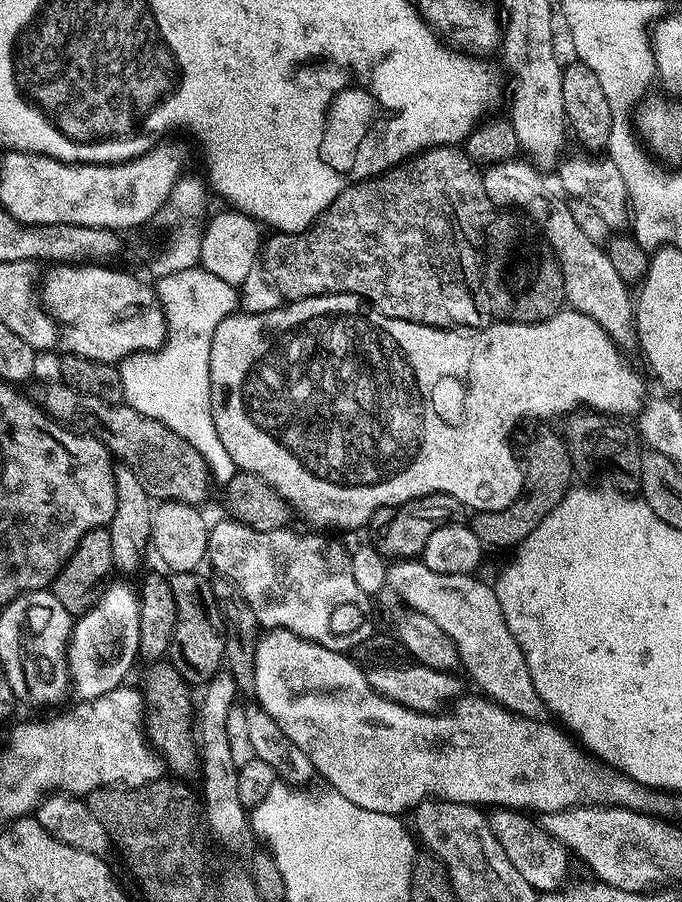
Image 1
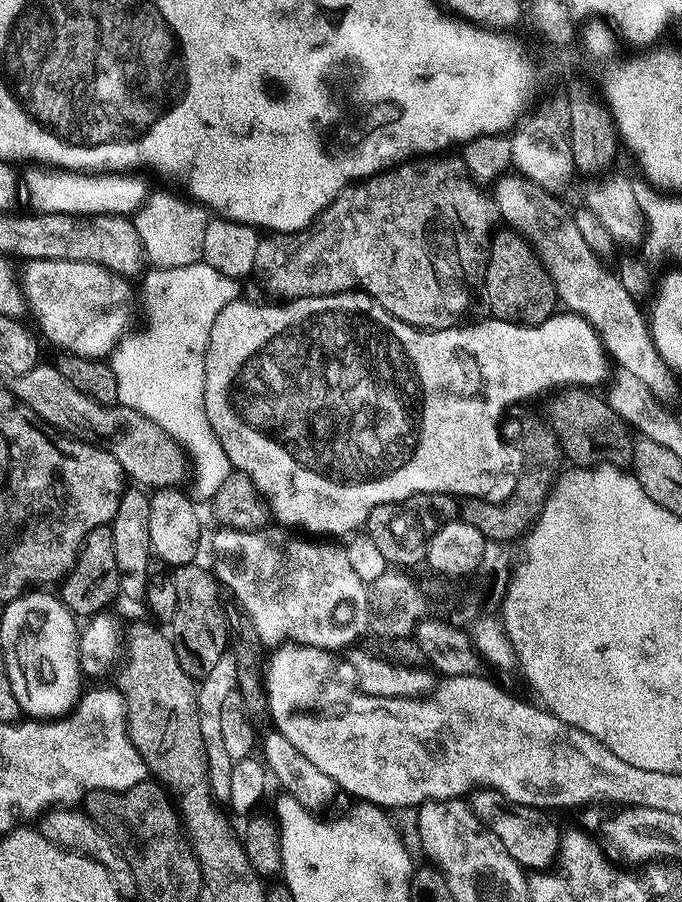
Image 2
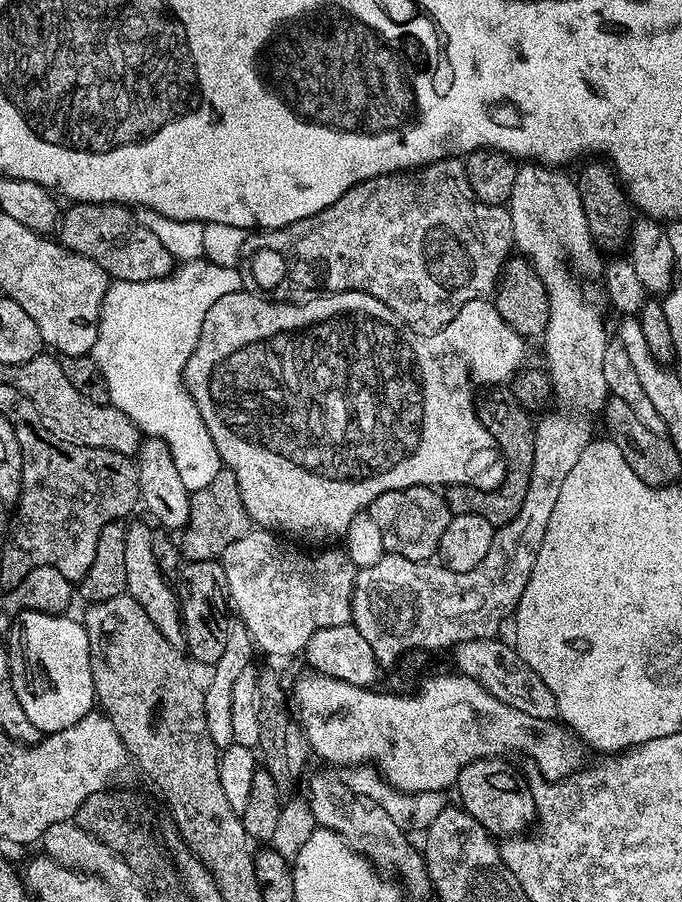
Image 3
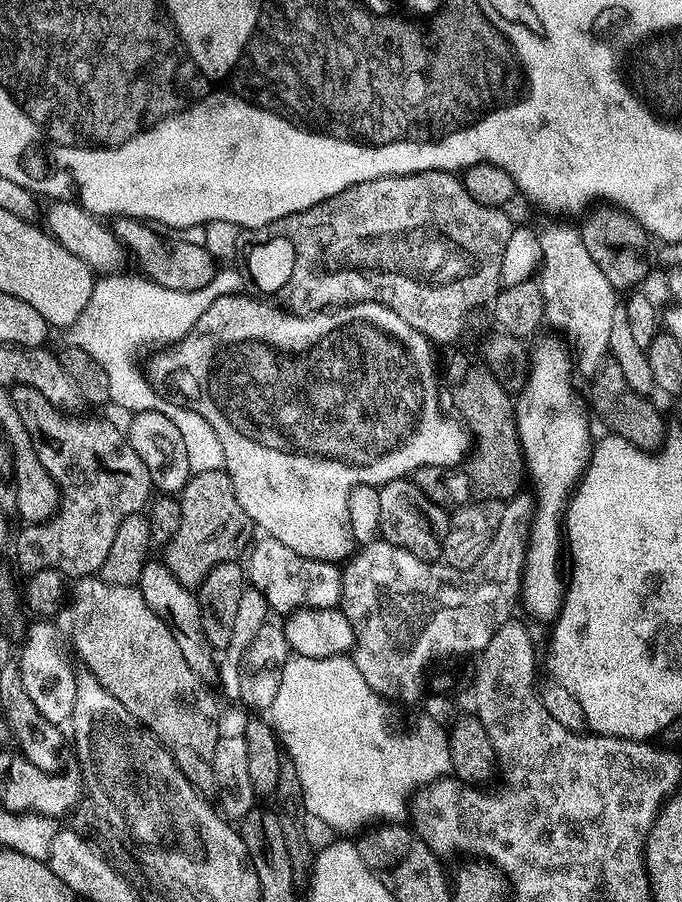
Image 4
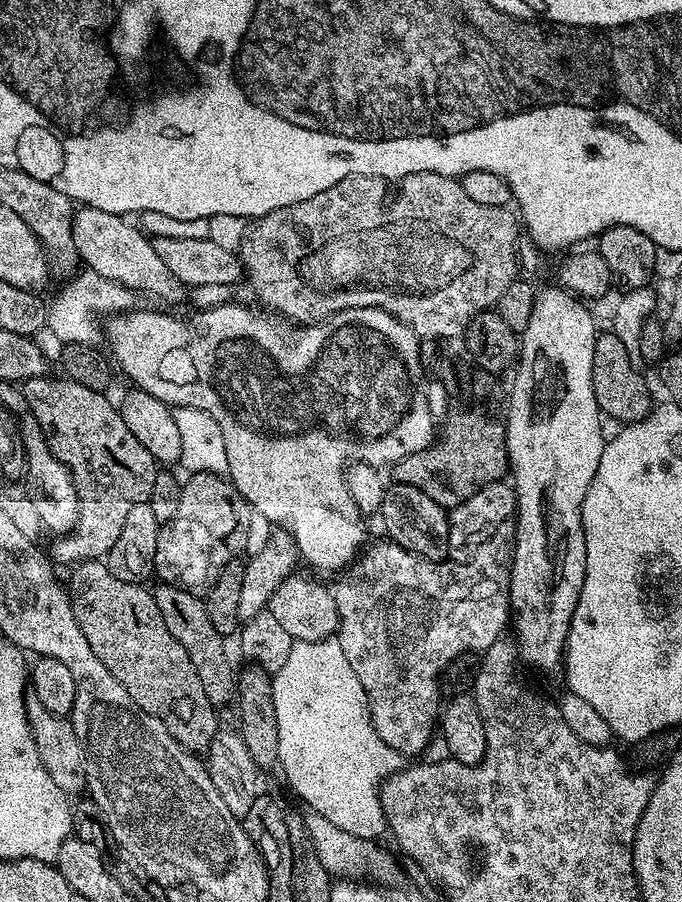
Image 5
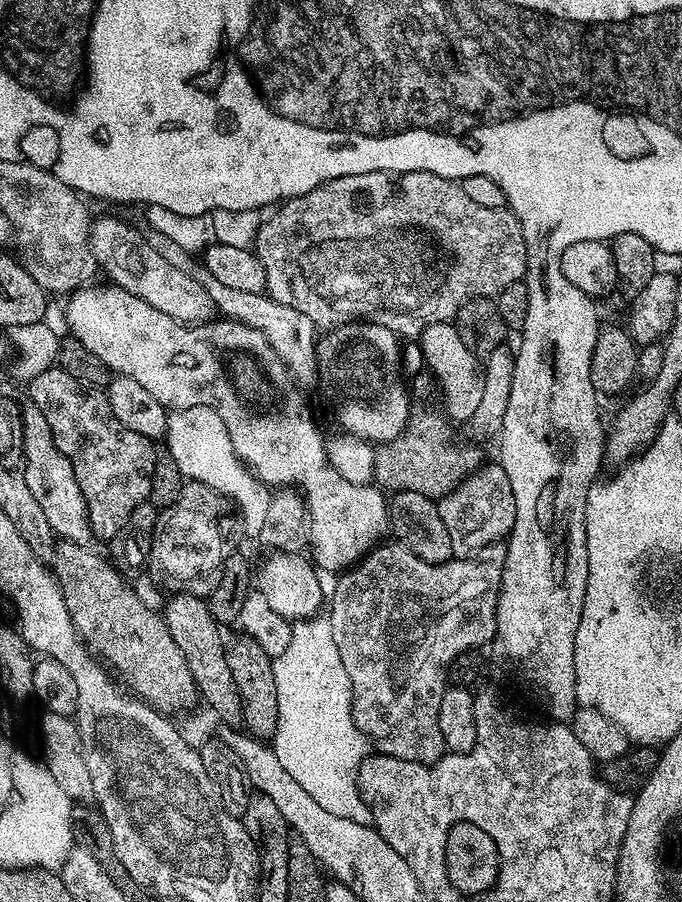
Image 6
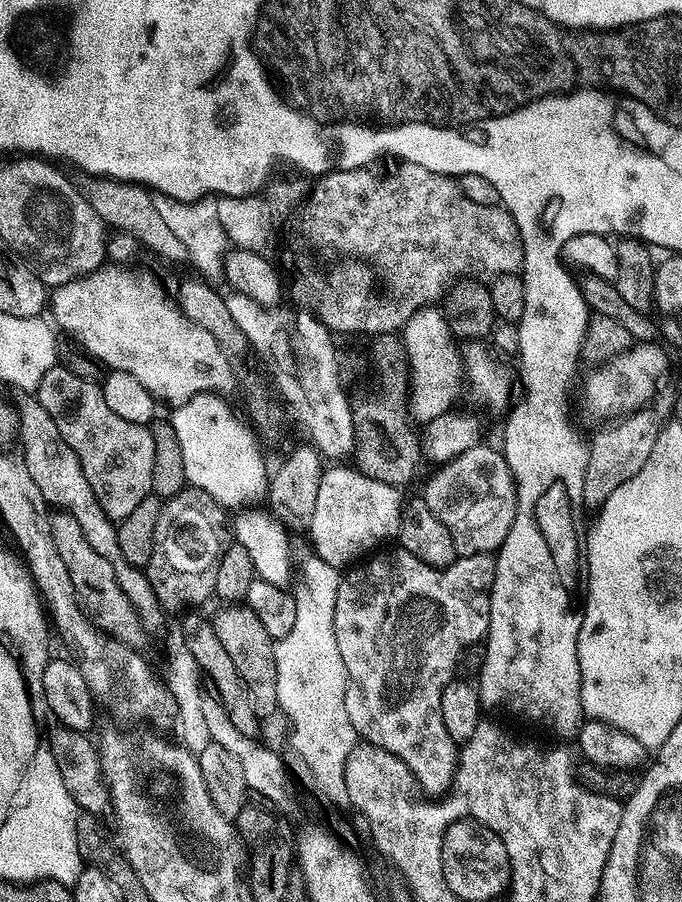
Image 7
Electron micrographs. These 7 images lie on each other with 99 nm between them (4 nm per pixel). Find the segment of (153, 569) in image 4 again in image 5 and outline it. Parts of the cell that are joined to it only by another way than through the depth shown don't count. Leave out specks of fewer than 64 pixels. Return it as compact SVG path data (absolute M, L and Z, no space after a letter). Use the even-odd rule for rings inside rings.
M166 583L159 585L154 595L156 605L162 614L162 622L166 622L166 630L182 642L182 650L190 654L190 662L194 662L194 670L198 674L198 682L202 682L202 690L206 690L206 698L217 706L223 706L237 699L237 677L232 676L232 664L224 653L225 637L218 630L214 630L214 622L210 622L210 614L206 614L203 599L195 592L187 592Z

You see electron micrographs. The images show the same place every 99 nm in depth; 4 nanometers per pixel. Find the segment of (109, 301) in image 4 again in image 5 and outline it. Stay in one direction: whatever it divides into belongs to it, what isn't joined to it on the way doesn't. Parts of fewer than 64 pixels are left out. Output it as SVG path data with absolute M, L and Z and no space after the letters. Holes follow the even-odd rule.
M83 269L49 303L47 328L54 331L65 344L97 345L102 338L102 326L98 324L97 314L110 316L135 307L133 289L125 287L116 280L102 278L97 271Z

